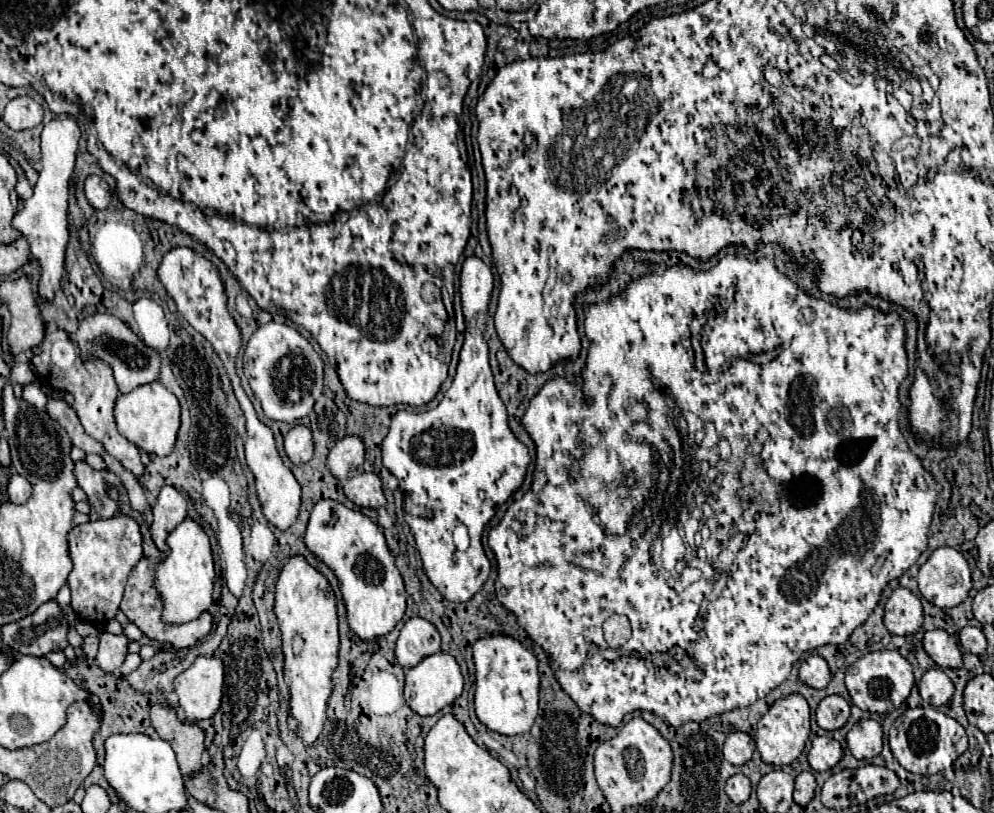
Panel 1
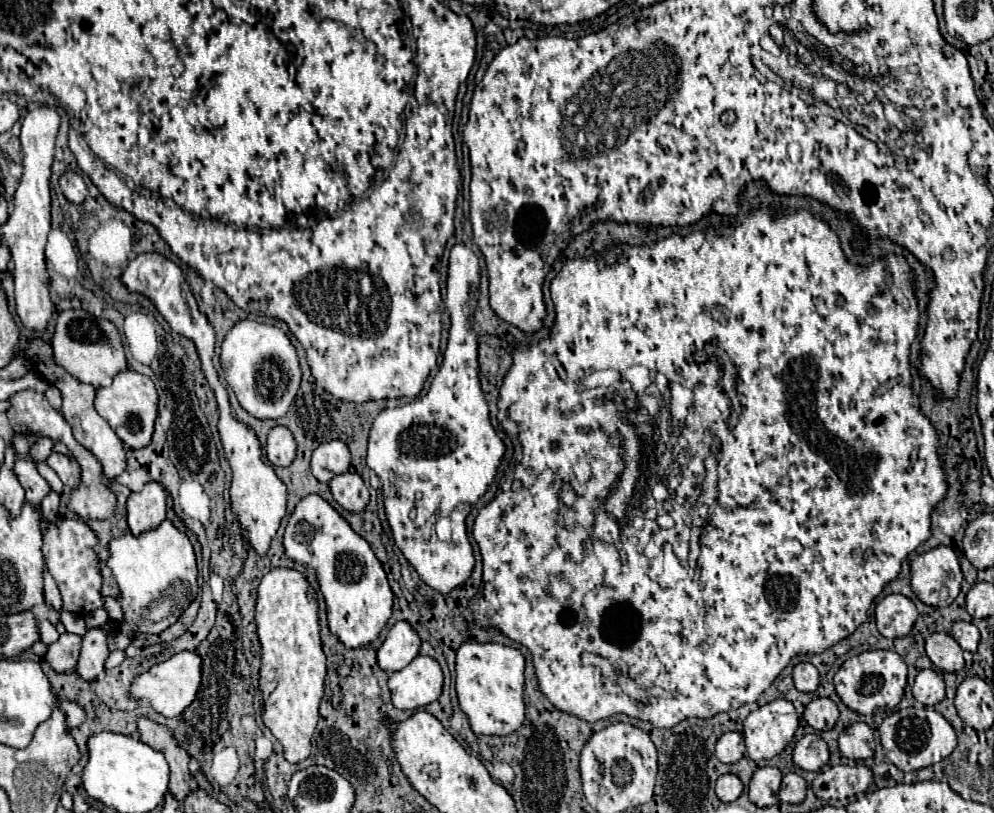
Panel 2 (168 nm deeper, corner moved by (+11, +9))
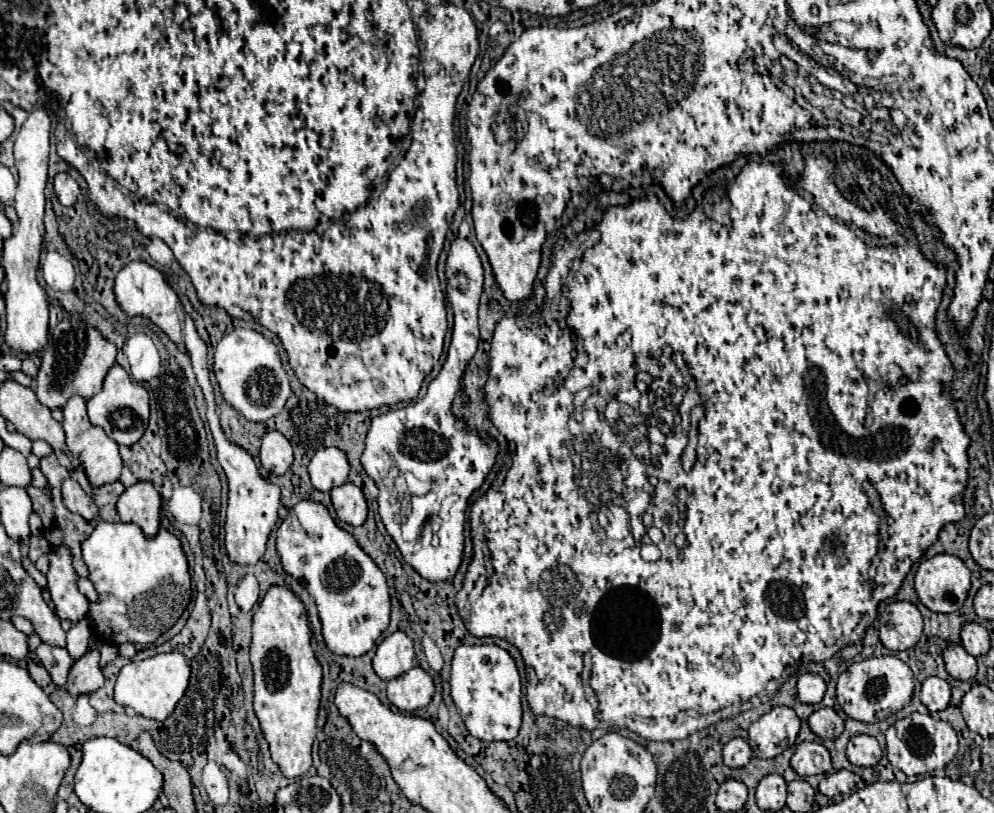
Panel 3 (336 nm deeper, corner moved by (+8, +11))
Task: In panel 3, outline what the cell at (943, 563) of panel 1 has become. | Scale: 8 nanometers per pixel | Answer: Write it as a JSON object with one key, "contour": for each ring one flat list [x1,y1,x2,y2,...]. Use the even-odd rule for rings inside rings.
{"contour":[[935,554,933,558,923,560,915,574,917,596,919,596,921,604,925,604,931,612,941,612,941,614,957,612,963,606,969,588,971,588,971,572,961,562,961,558,957,558,953,554]]}

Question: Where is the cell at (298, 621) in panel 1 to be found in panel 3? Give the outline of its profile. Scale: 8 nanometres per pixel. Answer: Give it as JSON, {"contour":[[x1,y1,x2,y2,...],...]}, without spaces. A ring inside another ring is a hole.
{"contour":[[269,586,253,614,251,664,255,674,255,714,259,718,271,756,287,778,299,778,311,768,311,746,317,736,323,668,311,648,307,608,287,586]]}

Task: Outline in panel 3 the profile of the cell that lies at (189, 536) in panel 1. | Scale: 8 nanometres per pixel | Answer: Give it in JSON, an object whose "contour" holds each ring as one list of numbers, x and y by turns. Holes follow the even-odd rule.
{"contour":[[99,522,91,536,81,544,83,560,89,568,89,580,93,580,101,600,99,604,91,602,89,616,95,622,95,632,101,636,101,642,113,644,153,644,165,630,169,630,181,614,185,612,193,588,191,588,191,572,187,564,187,556,183,552,181,540,169,530,161,528,157,536,147,538,137,524,123,522]]}

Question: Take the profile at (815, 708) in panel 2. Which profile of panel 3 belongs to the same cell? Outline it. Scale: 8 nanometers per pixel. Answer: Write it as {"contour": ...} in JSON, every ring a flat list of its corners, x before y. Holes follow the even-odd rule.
{"contour":[[821,706,809,716,809,728,823,740,837,738,843,732,843,718,829,706]]}

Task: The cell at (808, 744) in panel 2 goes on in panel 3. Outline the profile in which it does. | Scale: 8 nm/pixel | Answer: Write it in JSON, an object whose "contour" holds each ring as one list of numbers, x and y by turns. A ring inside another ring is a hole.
{"contour":[[801,742,791,758,791,768,803,778,825,774,831,770,829,750,821,742]]}

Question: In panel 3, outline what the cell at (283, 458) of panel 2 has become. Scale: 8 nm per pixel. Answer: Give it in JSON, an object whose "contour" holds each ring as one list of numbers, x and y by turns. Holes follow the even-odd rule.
{"contour":[[267,432,261,440,261,464,265,470,285,474,293,464,293,446,281,432]]}

